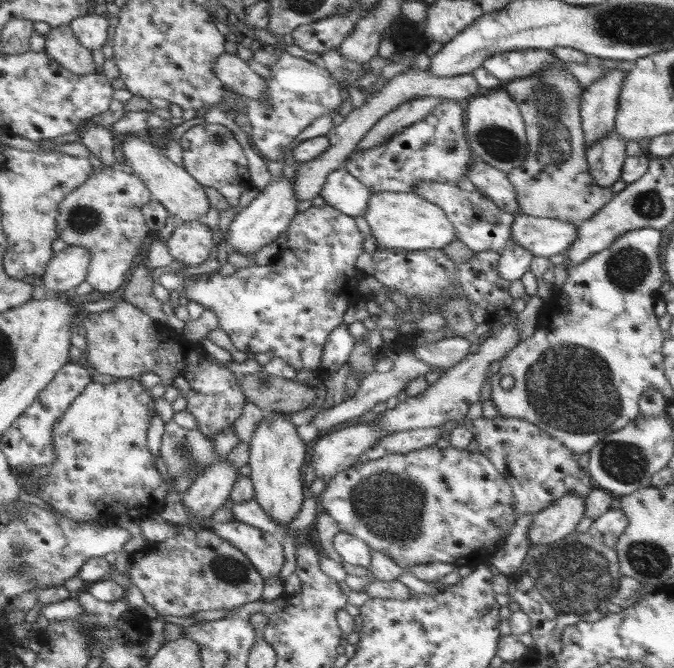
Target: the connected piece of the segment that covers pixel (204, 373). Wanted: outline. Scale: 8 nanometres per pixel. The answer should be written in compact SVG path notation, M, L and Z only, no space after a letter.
M121 298L121 302L117 302L111 310L83 314L79 324L87 330L83 358L89 370L117 380L141 378L145 372L157 372L165 386L173 386L183 392L181 396L187 398L189 412L197 420L197 430L201 430L207 438L233 432L235 424L245 416L249 398L245 398L245 390L241 390L237 376L231 370L205 360L205 348L191 344L181 332L173 332L167 326L153 322L153 318L133 306L133 302Z

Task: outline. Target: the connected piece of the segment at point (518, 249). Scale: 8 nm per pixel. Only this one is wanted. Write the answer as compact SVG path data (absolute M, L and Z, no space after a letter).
M513 238L509 240L509 244L505 246L505 250L501 250L501 258L499 258L499 266L497 272L501 278L513 282L519 280L525 272L529 272L529 262L533 260L533 254L517 244Z

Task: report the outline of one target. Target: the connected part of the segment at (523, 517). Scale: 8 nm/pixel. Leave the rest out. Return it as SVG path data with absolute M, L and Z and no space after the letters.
M519 514L515 526L511 528L509 536L507 536L507 542L505 542L505 548L495 552L489 562L497 568L499 574L503 576L511 576L513 572L517 572L517 568L521 568L525 556L527 556L527 550L531 546L531 540L529 540L529 528L533 526L533 518L535 514Z

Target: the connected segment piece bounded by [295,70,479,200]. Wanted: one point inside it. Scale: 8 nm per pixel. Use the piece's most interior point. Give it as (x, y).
(342, 138)

